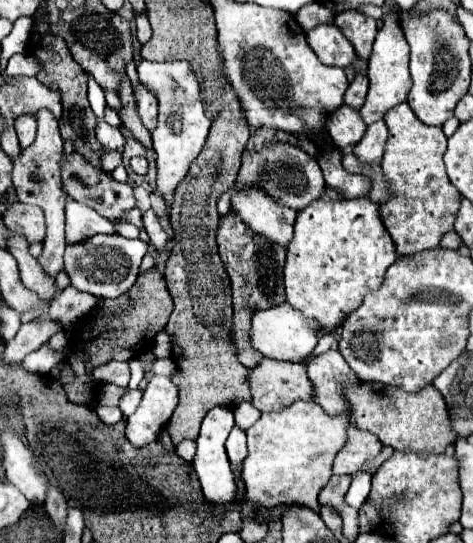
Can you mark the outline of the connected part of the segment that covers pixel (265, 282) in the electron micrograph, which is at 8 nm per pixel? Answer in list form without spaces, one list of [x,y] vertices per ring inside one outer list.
[[[233,210],[219,222],[217,244],[219,244],[219,254],[225,264],[225,270],[231,278],[231,290],[233,290],[235,314],[233,314],[231,336],[233,342],[237,344],[239,362],[243,362],[243,366],[247,368],[255,368],[263,356],[251,346],[251,336],[249,336],[251,310],[267,310],[275,304],[285,304],[285,286],[283,286],[285,250],[281,246],[275,246],[269,240],[257,238]]]

